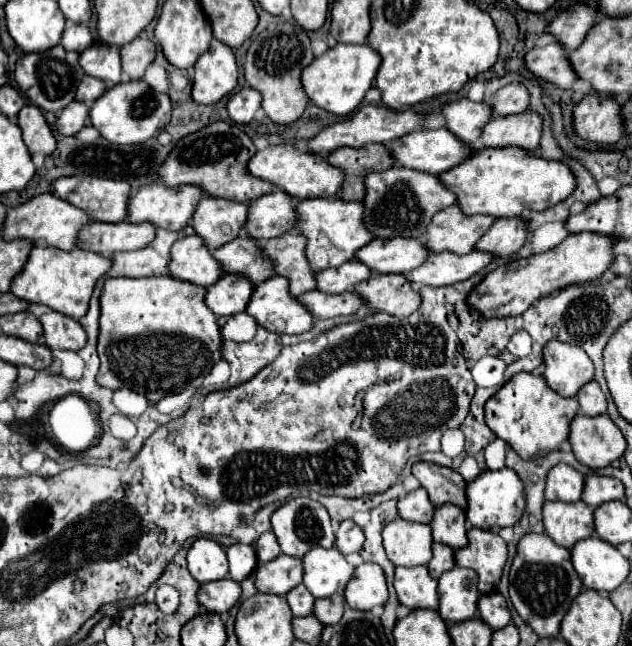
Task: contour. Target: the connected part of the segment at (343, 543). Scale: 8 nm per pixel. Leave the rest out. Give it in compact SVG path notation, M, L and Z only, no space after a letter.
M341 521L337 533L335 533L335 547L347 555L347 553L357 553L363 545L365 537L363 537L363 531L361 527L357 527L353 521Z

